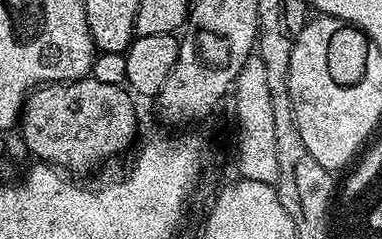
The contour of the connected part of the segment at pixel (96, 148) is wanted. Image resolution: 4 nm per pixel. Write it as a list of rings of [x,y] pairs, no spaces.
[[[92,76],[40,85],[26,97],[19,121],[19,134],[27,142],[32,157],[80,176],[79,174],[93,171],[104,158],[121,153],[134,140],[137,134],[137,110],[132,99],[134,100],[134,97],[126,87],[101,84]]]

